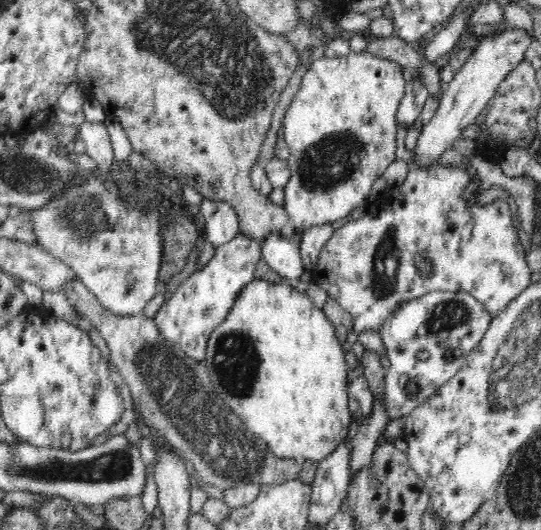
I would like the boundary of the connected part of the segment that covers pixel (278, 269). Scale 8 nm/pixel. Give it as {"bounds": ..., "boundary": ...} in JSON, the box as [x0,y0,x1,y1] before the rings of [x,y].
{"bounds":[261,234,304,285],"boundary":[[[268,234],[261,244],[261,256],[286,283],[296,285],[304,272],[300,246],[294,238]]]}

